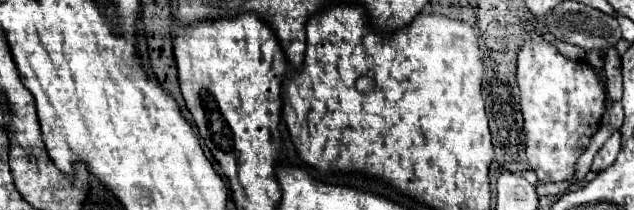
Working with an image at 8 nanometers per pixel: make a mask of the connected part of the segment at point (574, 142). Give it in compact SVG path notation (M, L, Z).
M532 36L518 50L516 82L520 88L520 110L524 116L526 158L540 182L576 182L576 164L588 148L606 112L606 88L596 72L582 60L564 58L554 44Z

